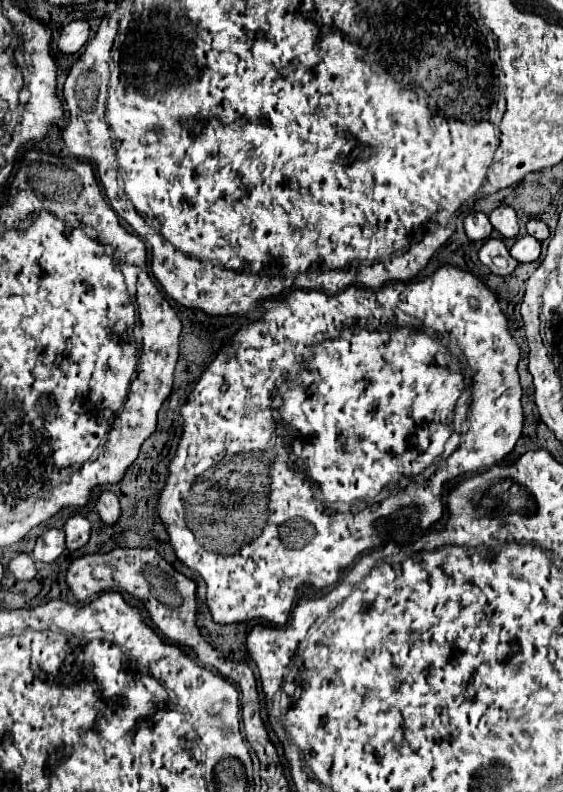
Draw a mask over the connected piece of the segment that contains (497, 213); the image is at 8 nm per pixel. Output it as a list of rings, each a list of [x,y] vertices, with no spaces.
[[[498,206],[490,214],[490,222],[504,238],[514,238],[518,234],[518,220],[512,206]]]

